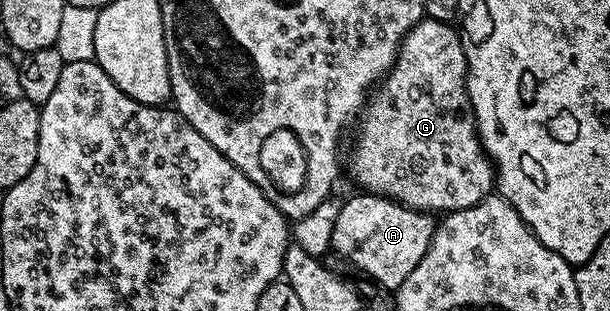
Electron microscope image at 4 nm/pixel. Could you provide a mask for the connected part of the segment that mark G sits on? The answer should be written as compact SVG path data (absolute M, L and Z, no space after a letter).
M424 16L423 20L418 21L408 31L405 39L399 45L399 54L395 57L394 65L387 72L387 76L379 82L374 92L370 94L369 100L362 110L361 120L357 125L358 129L359 134L355 137L355 146L351 149L351 162L348 165L346 162L345 169L346 172L347 169L351 172L351 177L359 184L358 188L360 190L376 193L378 197L388 197L390 201L399 201L403 205L408 205L411 209L421 210L422 213L443 215L465 207L473 207L473 203L488 197L496 184L491 158L483 150L483 144L479 141L479 132L475 126L475 112L467 94L467 56L463 50L463 38L460 30L454 24Z

